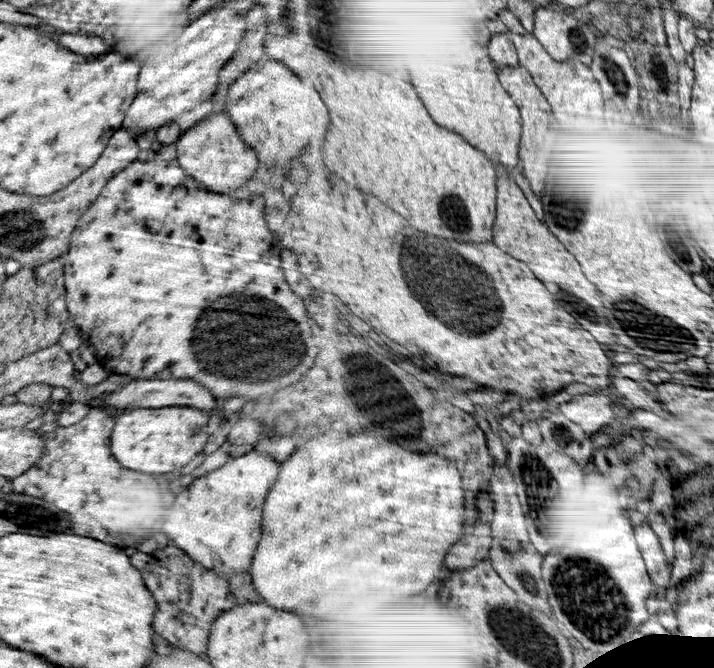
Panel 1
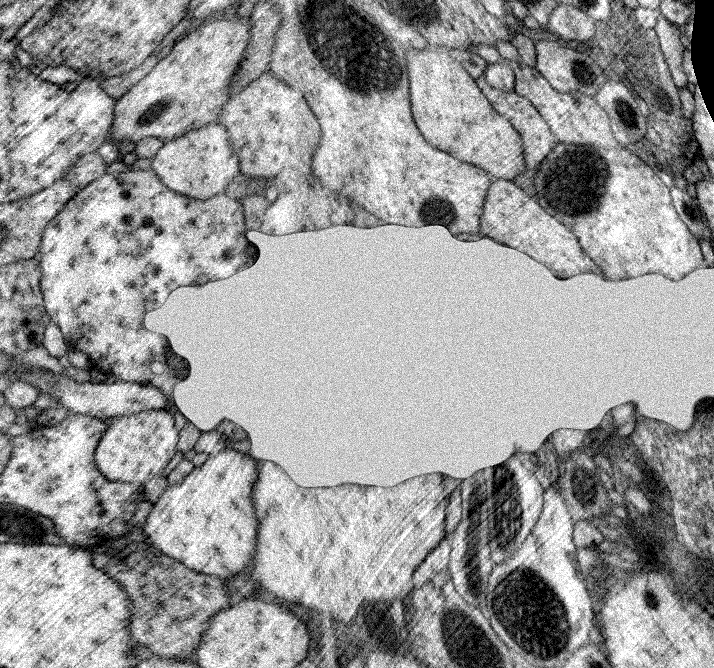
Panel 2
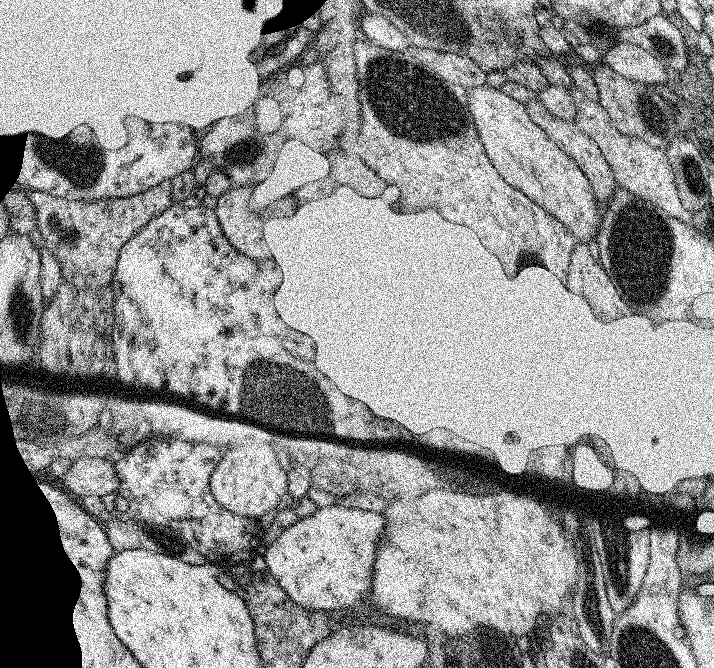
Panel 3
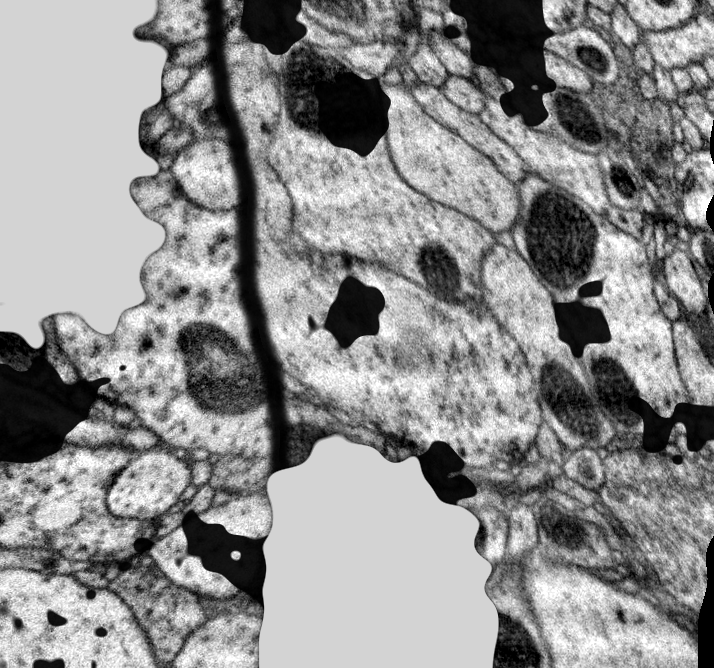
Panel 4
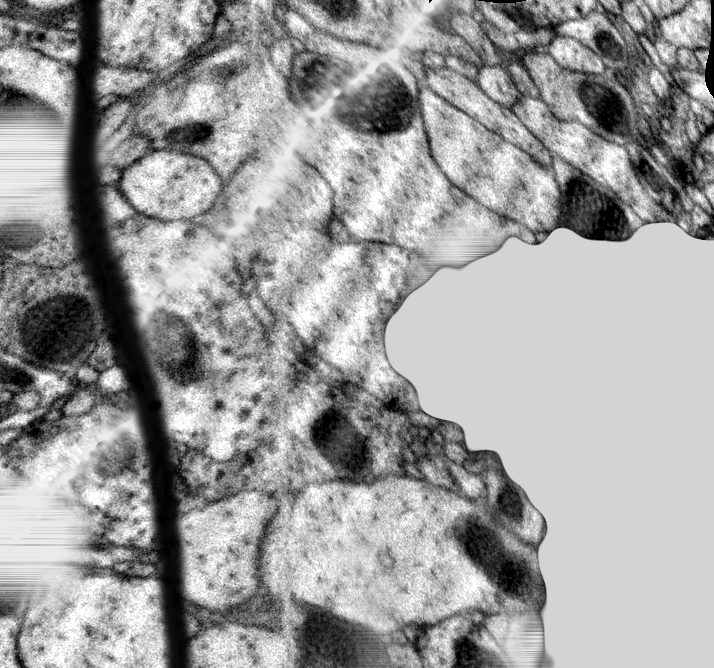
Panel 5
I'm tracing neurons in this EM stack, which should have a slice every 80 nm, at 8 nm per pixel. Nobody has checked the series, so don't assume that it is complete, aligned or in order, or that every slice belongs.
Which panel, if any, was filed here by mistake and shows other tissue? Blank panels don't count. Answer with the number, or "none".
none

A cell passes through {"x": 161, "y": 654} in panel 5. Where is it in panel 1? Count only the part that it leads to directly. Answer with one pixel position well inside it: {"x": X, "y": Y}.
{"x": 80, "y": 601}

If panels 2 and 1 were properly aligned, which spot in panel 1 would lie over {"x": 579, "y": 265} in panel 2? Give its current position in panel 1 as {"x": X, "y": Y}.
{"x": 586, "y": 285}

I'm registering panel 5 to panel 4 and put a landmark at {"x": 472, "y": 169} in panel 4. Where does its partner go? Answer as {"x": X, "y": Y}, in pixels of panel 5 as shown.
{"x": 503, "y": 164}

